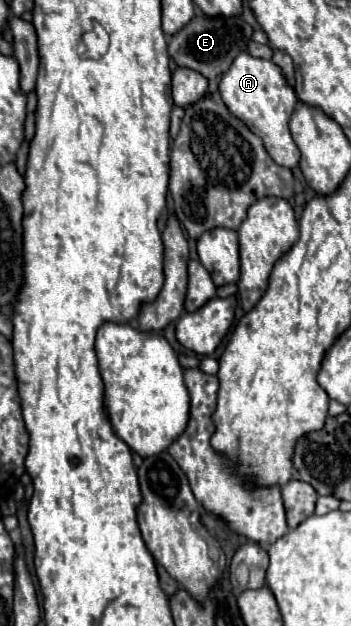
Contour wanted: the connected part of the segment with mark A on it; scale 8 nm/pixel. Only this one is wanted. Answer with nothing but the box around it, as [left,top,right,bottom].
[219,53,301,169]

